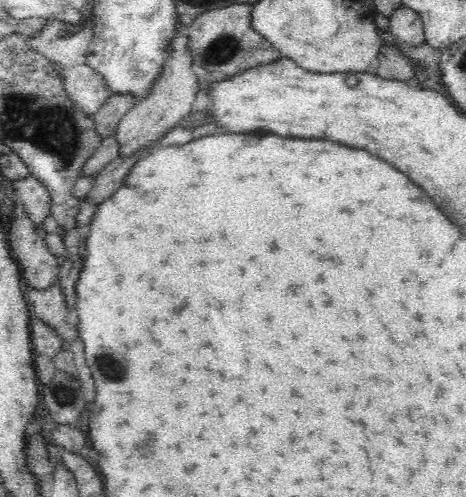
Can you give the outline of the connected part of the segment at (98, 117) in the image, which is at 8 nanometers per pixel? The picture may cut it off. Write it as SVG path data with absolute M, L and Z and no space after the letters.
M111 95L93 116L94 129L100 138L113 135L123 116L136 104L137 100L132 96Z

